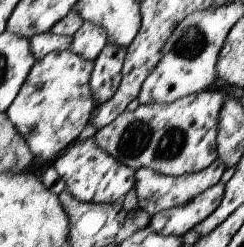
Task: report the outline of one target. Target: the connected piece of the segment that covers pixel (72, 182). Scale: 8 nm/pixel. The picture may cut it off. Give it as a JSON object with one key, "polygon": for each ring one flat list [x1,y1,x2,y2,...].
{"polygon":[[95,139,74,141,65,152,52,163,66,183,66,189,79,201,91,204,109,204,123,202,127,193,131,192,135,185,135,172,131,167,115,161,110,153,105,153]]}

